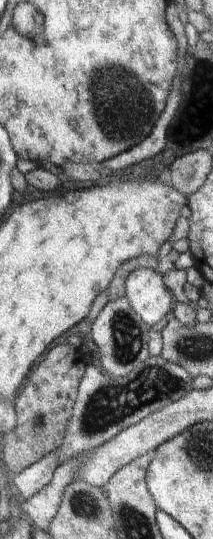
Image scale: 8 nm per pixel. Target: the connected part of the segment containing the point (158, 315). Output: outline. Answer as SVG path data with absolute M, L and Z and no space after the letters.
M137 269L126 278L125 298L149 328L166 317L175 304L160 274L149 269Z

